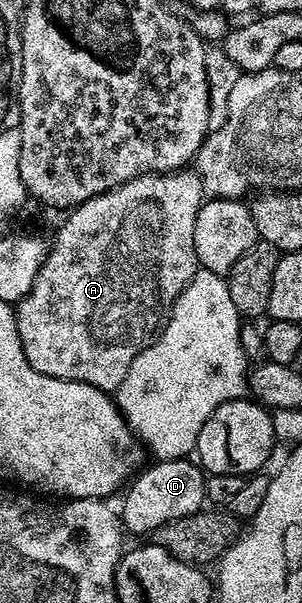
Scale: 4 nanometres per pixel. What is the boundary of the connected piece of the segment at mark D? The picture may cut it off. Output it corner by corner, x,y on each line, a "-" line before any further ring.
192,458
162,459
150,464
150,467
146,466
123,491
125,500
122,501
121,507
119,506
119,518
122,528
128,534
130,531
133,535
152,536
163,525
179,517
193,515
202,510
207,503
205,497
207,475

